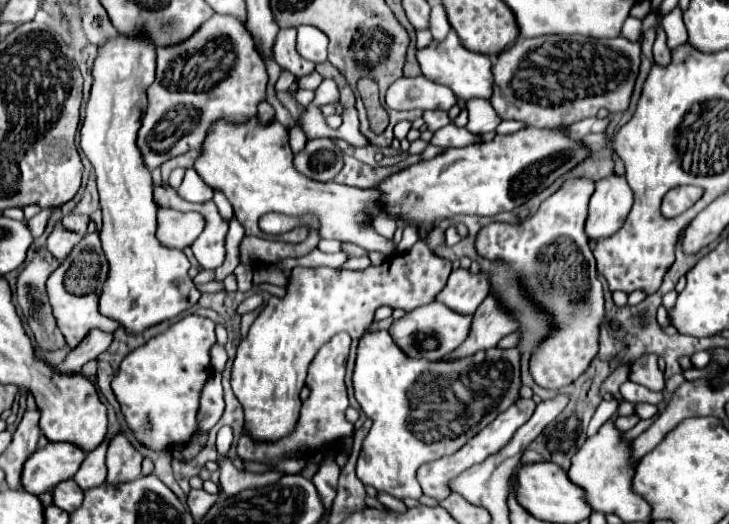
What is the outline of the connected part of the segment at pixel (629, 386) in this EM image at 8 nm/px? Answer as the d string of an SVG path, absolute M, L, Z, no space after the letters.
M627 381L621 385L621 395L629 403L653 403L653 405L657 405L663 401L663 397L659 393L653 393L647 387L641 387L639 383L633 383L633 381Z

